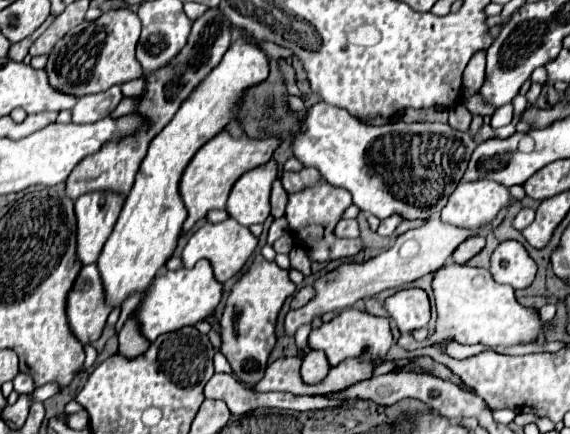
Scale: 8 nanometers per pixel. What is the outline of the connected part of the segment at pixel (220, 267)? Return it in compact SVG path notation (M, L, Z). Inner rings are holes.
M228 218L228 220L224 220L224 222L220 222L220 224L210 224L210 222L206 222L190 240L188 240L188 244L186 244L186 248L184 248L184 252L182 252L182 266L184 268L192 268L198 260L210 260L210 264L212 264L212 270L214 270L214 278L218 280L218 282L226 282L226 280L230 280L234 274L238 274L238 270L246 264L246 260L250 258L250 254L254 252L254 248L256 248L256 244L258 244L258 240L252 236L252 232L246 228L246 226L242 226L242 224L238 224L236 220L232 220L232 218Z

